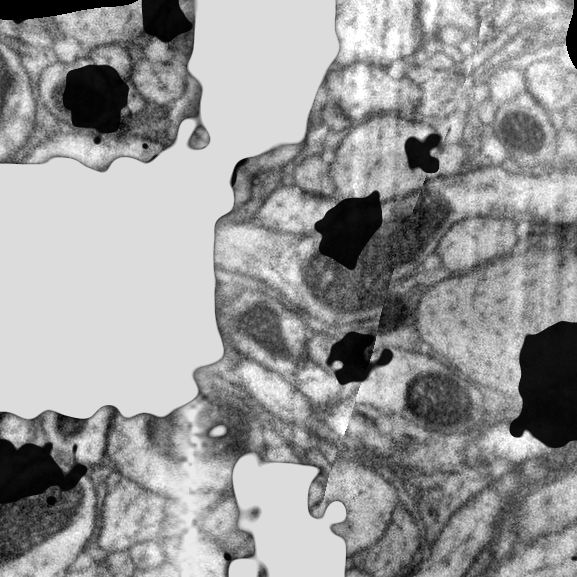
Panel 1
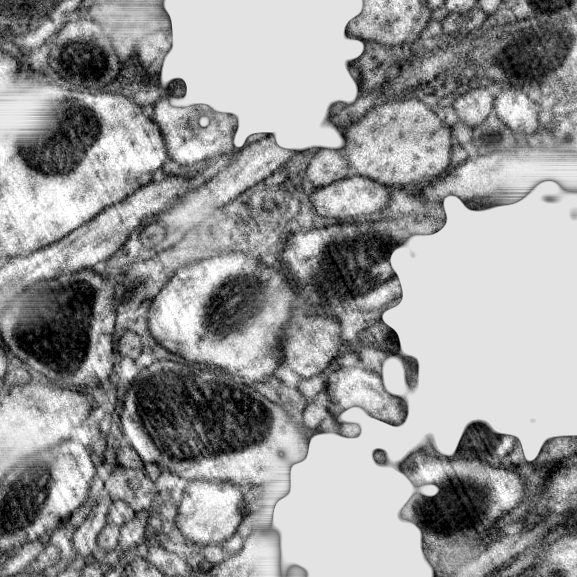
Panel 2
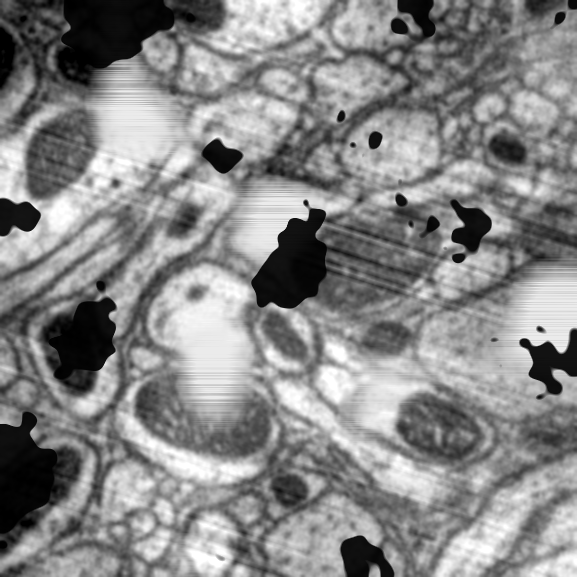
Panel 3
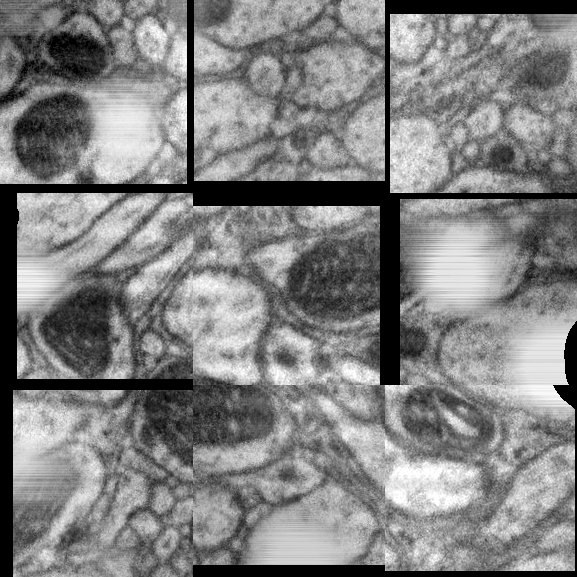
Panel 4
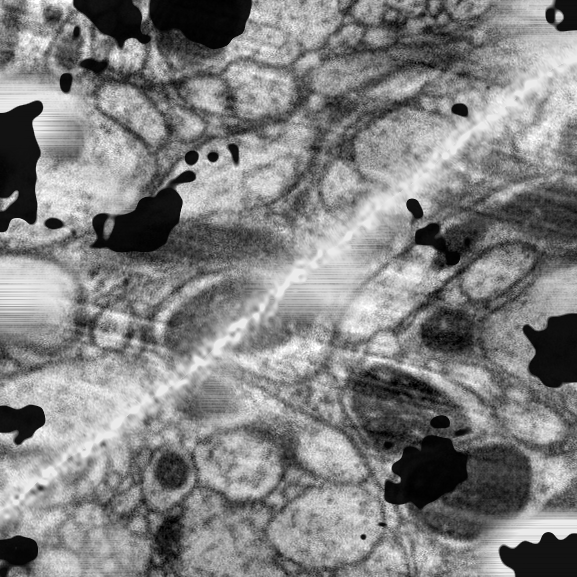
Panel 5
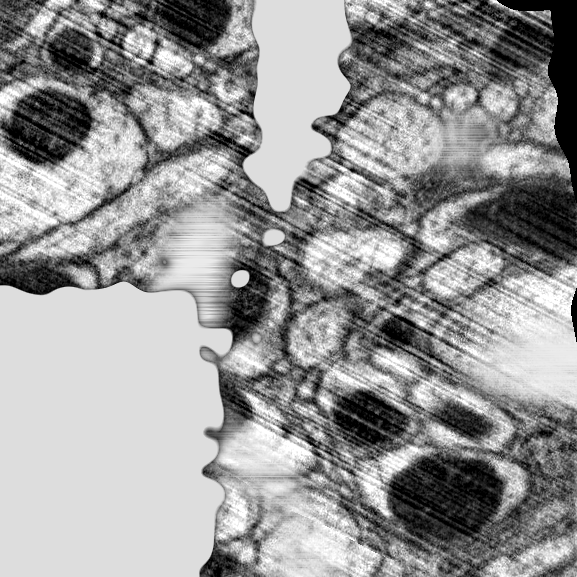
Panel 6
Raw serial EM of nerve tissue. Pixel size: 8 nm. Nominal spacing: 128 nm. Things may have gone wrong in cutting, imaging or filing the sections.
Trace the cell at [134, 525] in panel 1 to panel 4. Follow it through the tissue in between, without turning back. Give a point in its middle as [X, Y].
[134, 493]

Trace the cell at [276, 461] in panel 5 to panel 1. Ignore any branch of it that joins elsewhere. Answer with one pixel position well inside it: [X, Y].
[204, 562]

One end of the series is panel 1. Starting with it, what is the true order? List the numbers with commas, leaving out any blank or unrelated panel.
1, 3, 4, 2, 6, 5

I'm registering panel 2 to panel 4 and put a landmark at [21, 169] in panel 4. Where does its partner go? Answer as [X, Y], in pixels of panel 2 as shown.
[27, 178]

